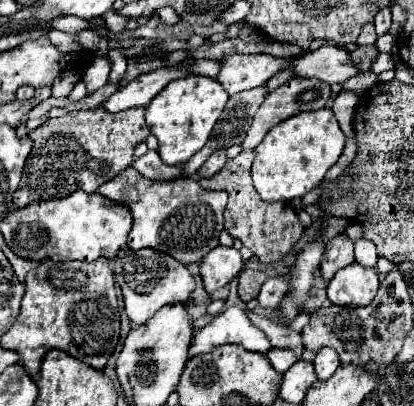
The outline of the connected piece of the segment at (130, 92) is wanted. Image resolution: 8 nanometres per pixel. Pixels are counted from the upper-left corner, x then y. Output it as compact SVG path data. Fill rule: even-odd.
M194 58L190 60L184 60L182 64L178 66L166 66L166 68L158 68L154 72L148 72L148 74L140 74L136 80L128 82L126 86L122 86L120 90L116 90L102 106L108 108L108 112L120 112L120 110L126 110L126 108L134 108L134 106L148 106L152 102L152 98L172 80L178 80L178 78L186 78L190 72L188 72L188 64L192 62Z

